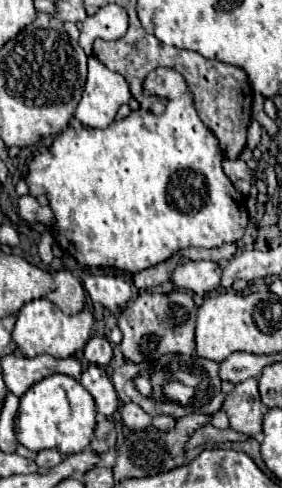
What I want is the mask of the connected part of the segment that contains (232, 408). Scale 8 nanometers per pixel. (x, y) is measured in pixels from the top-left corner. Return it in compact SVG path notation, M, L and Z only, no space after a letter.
M246 379L238 383L224 399L222 409L230 419L230 427L248 437L256 437L262 431L262 401L258 393L258 381Z

